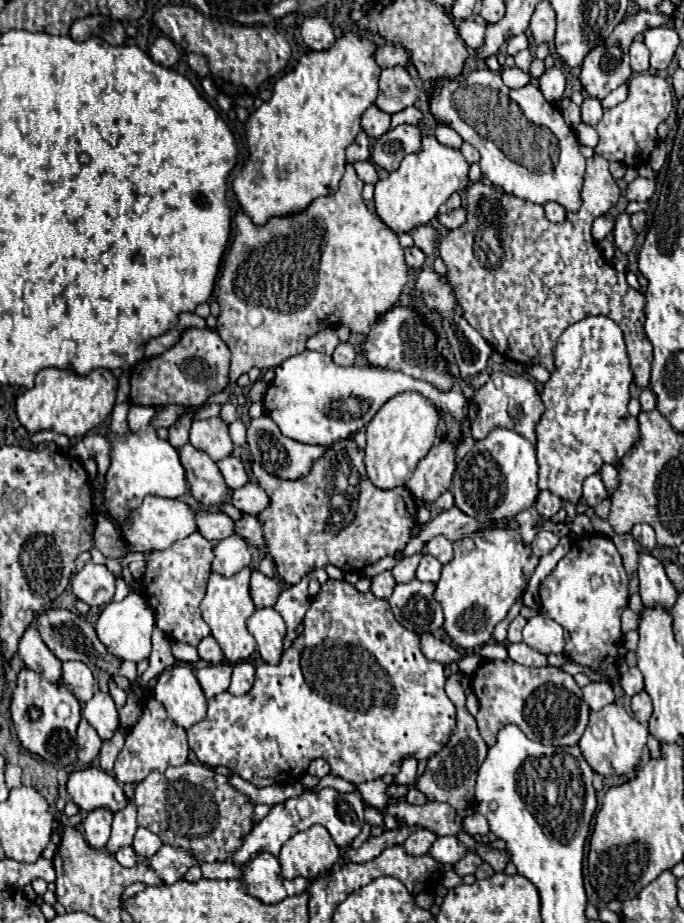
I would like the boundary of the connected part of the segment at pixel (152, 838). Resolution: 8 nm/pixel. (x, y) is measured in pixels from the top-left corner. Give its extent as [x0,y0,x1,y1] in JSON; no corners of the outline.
[132,827,162,859]

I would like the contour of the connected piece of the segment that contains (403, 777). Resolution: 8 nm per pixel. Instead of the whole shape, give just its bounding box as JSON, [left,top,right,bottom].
[394,757,418,785]

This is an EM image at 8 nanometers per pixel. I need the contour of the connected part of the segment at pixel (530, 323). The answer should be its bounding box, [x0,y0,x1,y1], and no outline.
[438,155,652,389]

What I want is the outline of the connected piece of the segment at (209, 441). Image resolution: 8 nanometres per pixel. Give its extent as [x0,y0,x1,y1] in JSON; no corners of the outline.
[190,417,232,461]

